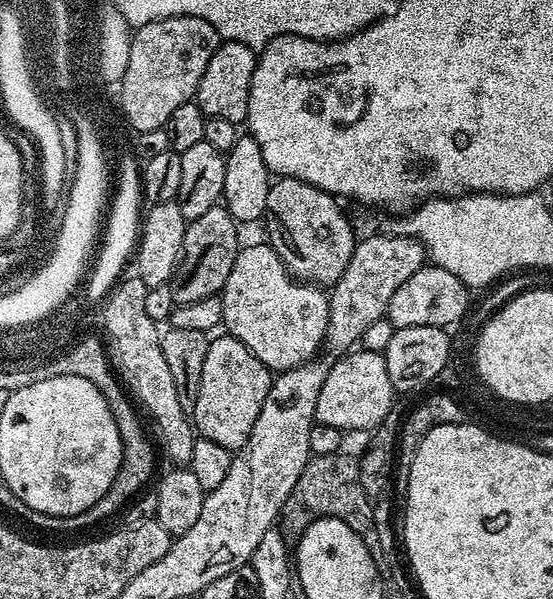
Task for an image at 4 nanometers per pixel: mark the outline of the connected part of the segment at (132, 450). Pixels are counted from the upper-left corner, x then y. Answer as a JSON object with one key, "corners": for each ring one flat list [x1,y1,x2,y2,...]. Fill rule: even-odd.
{"corners":[[103,340,88,341,88,345,80,345,80,349,76,349,76,353,72,353,72,357,68,357,68,369,72,369,70,375,88,373,86,379,90,379,90,383,94,383,98,387,98,391,102,391,102,395,114,415,114,423,118,427,118,435,122,439,122,463,118,467,118,475,114,475,114,483,110,483,110,491,106,491,106,495,102,495,102,499,98,499,98,503,94,503,94,507,90,507,73,517,51,517,34,510,28,513,37,524,52,526,52,528,59,528,65,525,82,525,87,521,95,521,96,518,103,517,109,510,115,509,116,506,120,505,124,497,128,496,128,493,132,493,136,486,144,481,144,477,148,475,148,472,156,473,158,469,156,464,156,453,158,457,157,446,156,449,152,446,152,441,148,438,147,431,140,426,140,417,136,414,137,406,130,400,125,386,120,378,116,376,105,342]]}

